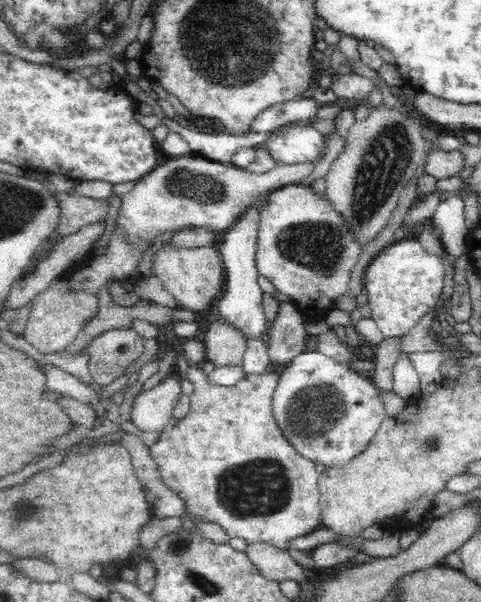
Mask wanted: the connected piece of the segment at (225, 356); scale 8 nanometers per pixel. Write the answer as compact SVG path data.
M222 318L213 321L202 342L205 347L205 360L217 366L241 366L246 351L245 338L236 328Z

